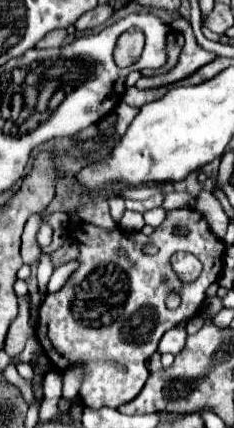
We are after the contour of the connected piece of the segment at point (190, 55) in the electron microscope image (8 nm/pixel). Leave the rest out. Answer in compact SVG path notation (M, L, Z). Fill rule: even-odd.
M177 19L171 23L173 29L179 29L185 37L185 47L181 51L181 57L179 57L179 63L177 67L173 67L169 73L165 75L155 75L155 77L141 77L137 81L137 89L153 89L153 87L163 87L163 85L171 85L171 83L177 83L181 81L183 77L189 77L193 75L199 67L211 63L217 55L211 53L211 51L205 51L197 41L195 41L195 35L193 35L193 29L189 25L187 19Z

